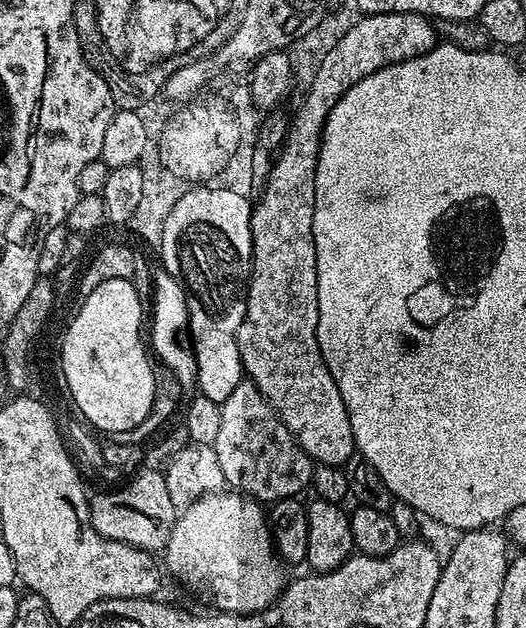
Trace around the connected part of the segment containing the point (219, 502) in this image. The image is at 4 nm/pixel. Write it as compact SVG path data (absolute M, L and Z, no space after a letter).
M233 490L208 492L195 503L188 504L173 522L173 529L163 549L164 556L164 571L168 575L170 572L191 591L198 592L207 603L214 604L217 612L261 612L277 600L287 583L286 569L269 534L266 509L258 501Z

